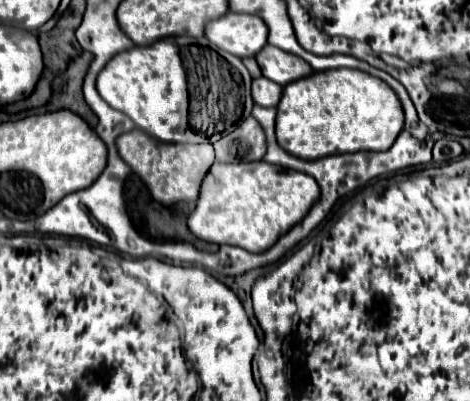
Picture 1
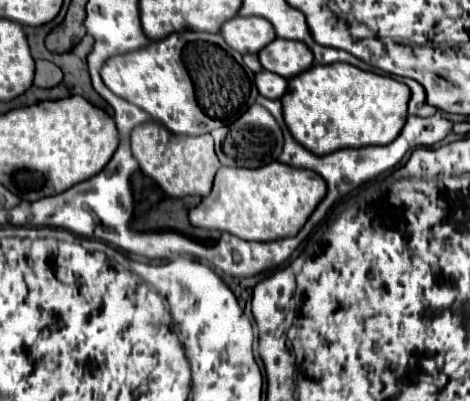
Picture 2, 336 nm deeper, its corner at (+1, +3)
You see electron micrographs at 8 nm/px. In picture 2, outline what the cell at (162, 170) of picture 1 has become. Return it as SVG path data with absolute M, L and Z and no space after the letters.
M148 121L132 129L130 143L132 143L132 155L138 161L142 173L152 177L166 195L206 197L210 193L214 175L220 169L220 161L214 153L214 141L210 135L198 135L198 137L174 135L174 133L168 133L164 125L156 121Z

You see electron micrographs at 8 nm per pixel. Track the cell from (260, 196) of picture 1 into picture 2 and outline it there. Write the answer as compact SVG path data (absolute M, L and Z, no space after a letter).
M274 161L249 169L220 167L212 193L190 211L190 223L202 229L228 231L246 241L274 241L296 235L326 195L326 181L308 169Z

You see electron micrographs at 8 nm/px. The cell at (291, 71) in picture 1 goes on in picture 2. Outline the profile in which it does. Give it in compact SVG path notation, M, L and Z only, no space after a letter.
M274 39L260 53L260 63L266 71L278 73L280 77L294 77L314 65L312 51L302 41L286 41Z

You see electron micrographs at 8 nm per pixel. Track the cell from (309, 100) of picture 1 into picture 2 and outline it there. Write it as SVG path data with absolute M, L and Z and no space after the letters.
M348 63L314 65L290 79L290 89L282 97L284 121L292 137L314 155L328 155L346 147L368 147L392 143L404 123L410 89L372 71L362 71Z

